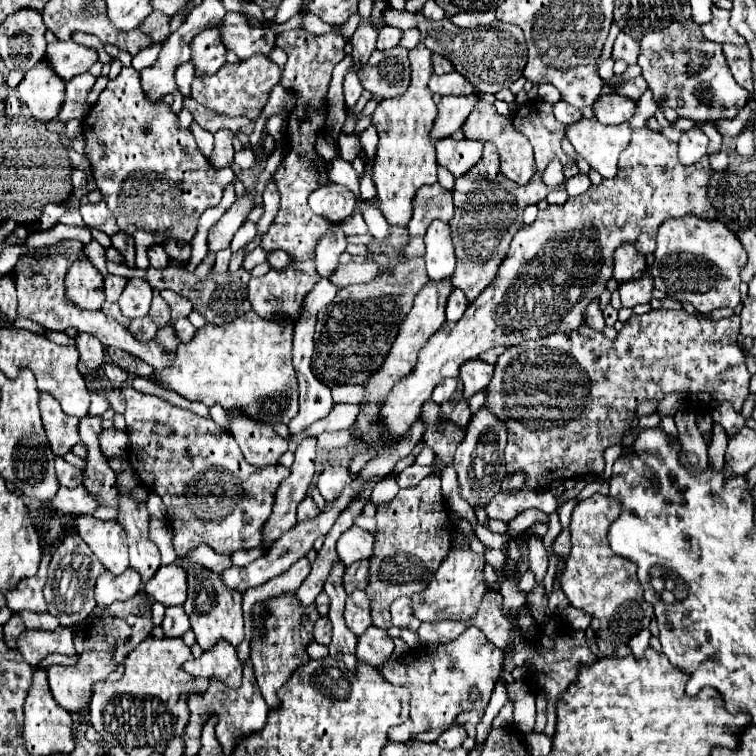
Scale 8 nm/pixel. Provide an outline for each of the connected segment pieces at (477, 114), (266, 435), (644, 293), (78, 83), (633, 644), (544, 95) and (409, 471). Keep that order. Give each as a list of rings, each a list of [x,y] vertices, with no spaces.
[[[480,101],[478,107],[472,111],[472,115],[468,117],[468,121],[462,127],[464,139],[472,139],[472,141],[490,141],[498,147],[500,153],[500,168],[504,177],[508,177],[510,181],[518,183],[518,185],[526,185],[530,181],[530,177],[536,171],[533,149],[529,140],[514,131],[512,127],[512,119],[510,117],[502,117],[496,113],[496,108],[492,104],[487,104],[485,101]]]
[[[230,411],[228,421],[232,437],[240,445],[250,465],[254,467],[276,465],[278,459],[288,451],[288,441],[278,437],[272,425],[258,423],[238,411]]]
[[[646,269],[646,273],[644,273],[644,277],[642,279],[638,279],[638,281],[630,281],[630,283],[620,283],[620,299],[622,299],[622,307],[636,307],[636,305],[640,305],[640,303],[650,303],[650,299],[652,299],[652,289],[654,289],[654,285],[652,285],[652,279],[650,279],[650,275],[648,275],[648,269]]]
[[[82,73],[66,83],[66,101],[58,115],[62,123],[70,119],[82,119],[86,115],[86,95],[90,93],[94,81],[96,81],[94,75]]]
[[[640,631],[634,639],[630,639],[630,649],[634,657],[642,657],[648,649],[648,641],[650,641],[650,631]]]
[[[548,83],[540,84],[538,87],[538,96],[541,100],[546,101],[550,104],[555,104],[558,99],[560,99],[560,95],[558,95],[558,91],[554,89],[553,85]]]
[[[410,465],[398,475],[398,485],[400,487],[416,487],[426,475],[432,475],[434,467],[422,467],[422,465]]]

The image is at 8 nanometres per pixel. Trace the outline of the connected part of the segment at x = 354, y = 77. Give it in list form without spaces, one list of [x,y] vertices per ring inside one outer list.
[[[352,67],[344,77],[344,101],[348,108],[352,108],[357,103],[360,93],[362,93],[362,85],[360,85],[358,73],[360,71],[354,71],[354,67]]]

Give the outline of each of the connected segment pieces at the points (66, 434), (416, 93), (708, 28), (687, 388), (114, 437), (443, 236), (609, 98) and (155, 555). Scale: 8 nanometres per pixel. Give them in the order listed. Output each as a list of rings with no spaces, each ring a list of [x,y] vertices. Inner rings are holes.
[[[48,393],[40,395],[40,411],[44,431],[54,455],[64,457],[80,439],[78,439],[78,417],[70,417],[60,409],[60,403]]]
[[[422,43],[410,51],[412,63],[412,83],[408,91],[396,99],[382,99],[378,109],[372,115],[372,123],[378,129],[380,143],[374,161],[374,185],[378,191],[378,203],[388,225],[408,227],[412,219],[412,201],[416,191],[422,185],[436,183],[436,157],[434,157],[434,141],[430,137],[438,107],[432,101],[432,91],[428,89],[428,79],[432,77],[432,51],[428,51]]]
[[[712,7],[712,15],[714,19],[706,25],[702,25],[702,33],[706,39],[716,41],[716,43],[734,43],[734,45],[746,45],[746,41],[730,27],[728,19],[730,19],[730,11],[720,9],[720,7]]]
[[[680,309],[680,311],[650,311],[644,315],[632,315],[622,331],[618,333],[618,337],[614,341],[606,339],[602,331],[596,331],[592,327],[578,327],[576,331],[570,333],[554,333],[548,335],[546,339],[532,339],[532,341],[524,341],[520,345],[508,347],[496,361],[496,369],[494,369],[494,377],[490,381],[490,385],[486,387],[486,401],[484,407],[490,407],[490,411],[494,411],[494,415],[502,415],[506,429],[508,429],[508,445],[506,445],[506,469],[508,475],[514,473],[522,473],[526,477],[526,485],[524,489],[528,491],[542,491],[542,489],[550,489],[550,485],[554,481],[566,481],[566,479],[578,479],[578,477],[590,477],[594,473],[602,473],[604,471],[604,449],[610,445],[618,445],[624,431],[630,427],[632,419],[634,419],[634,411],[642,401],[660,401],[664,399],[668,393],[684,393],[688,397],[688,405],[698,407],[698,393],[706,403],[722,403],[728,401],[734,411],[740,411],[746,397],[748,397],[748,385],[750,385],[750,373],[746,369],[744,363],[744,351],[732,343],[732,335],[738,333],[738,315],[732,315],[728,319],[720,319],[720,321],[712,321],[712,319],[704,319],[704,317],[694,317],[688,311]]]
[[[108,429],[108,431],[102,431],[102,435],[98,437],[100,441],[100,451],[106,459],[112,459],[112,457],[122,457],[126,455],[128,451],[128,433],[126,431],[116,431],[116,429]]]
[[[434,221],[424,237],[426,243],[426,269],[432,281],[442,281],[452,277],[456,267],[456,255],[452,245],[450,227],[442,221]]]
[[[610,93],[610,95],[602,95],[594,103],[594,111],[600,123],[620,125],[620,123],[626,123],[636,113],[636,101]]]
[[[120,493],[120,515],[118,523],[124,527],[128,535],[128,547],[130,547],[130,569],[138,571],[142,579],[142,591],[148,579],[154,577],[158,567],[162,565],[160,561],[160,551],[154,541],[148,537],[148,511],[146,503],[136,503],[128,493]]]

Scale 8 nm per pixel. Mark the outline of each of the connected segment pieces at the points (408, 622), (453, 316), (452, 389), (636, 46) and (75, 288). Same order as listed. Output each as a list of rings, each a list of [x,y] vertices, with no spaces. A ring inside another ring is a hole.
[[[400,597],[398,601],[394,601],[392,607],[390,607],[390,613],[392,613],[392,625],[396,625],[400,629],[418,631],[420,621],[412,615],[412,607],[410,607],[408,597]]]
[[[460,289],[452,291],[448,301],[446,301],[446,321],[450,321],[450,323],[458,321],[464,315],[466,307],[468,307],[468,301],[466,301],[464,293]]]
[[[444,379],[432,393],[432,401],[436,401],[438,405],[452,399],[452,395],[456,393],[458,389],[458,379]]]
[[[620,33],[614,41],[614,49],[612,49],[612,59],[618,61],[626,61],[628,65],[634,65],[636,63],[636,57],[638,57],[638,51],[640,51],[640,41],[632,39],[630,35],[626,33]]]
[[[76,261],[66,275],[66,299],[82,309],[100,309],[104,297],[104,277],[88,261]]]

